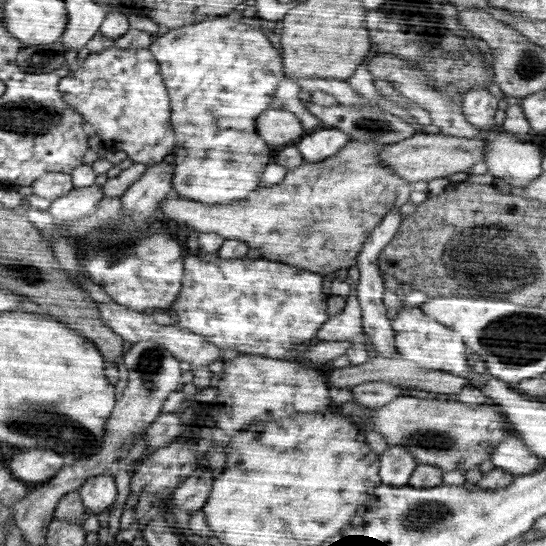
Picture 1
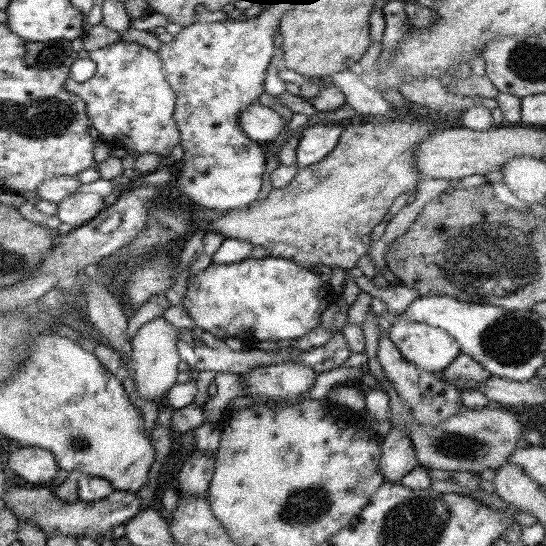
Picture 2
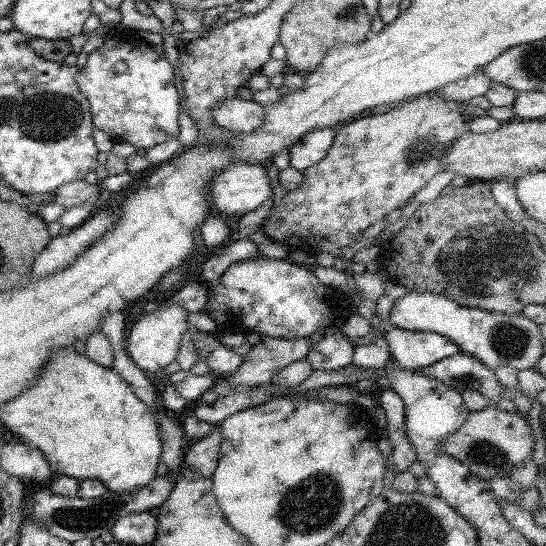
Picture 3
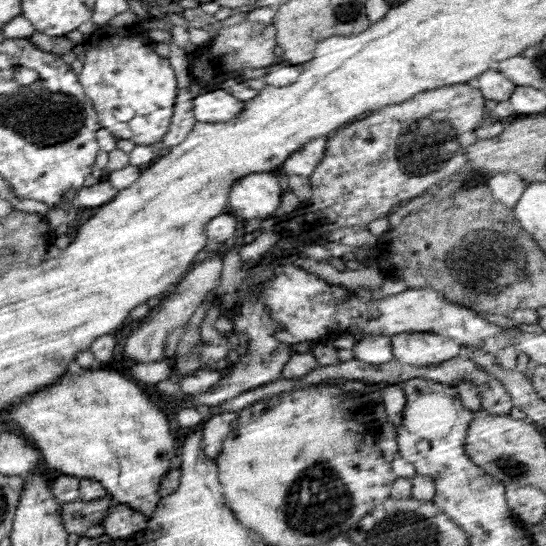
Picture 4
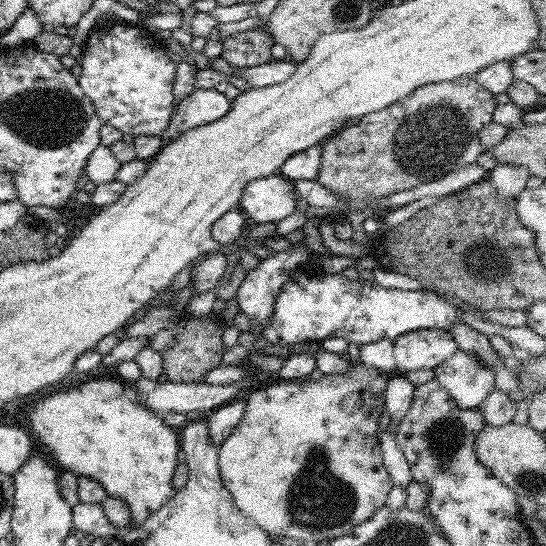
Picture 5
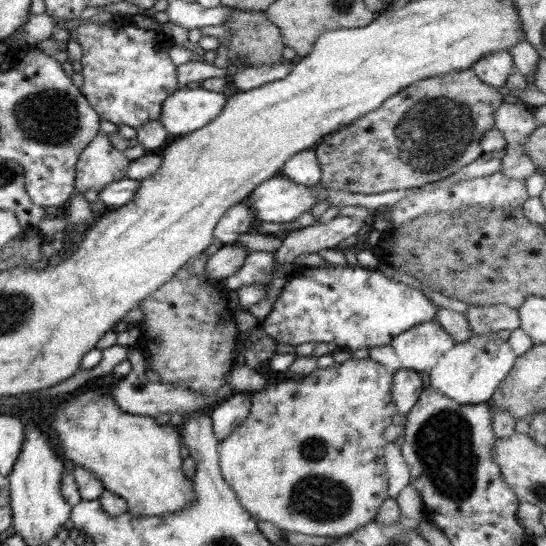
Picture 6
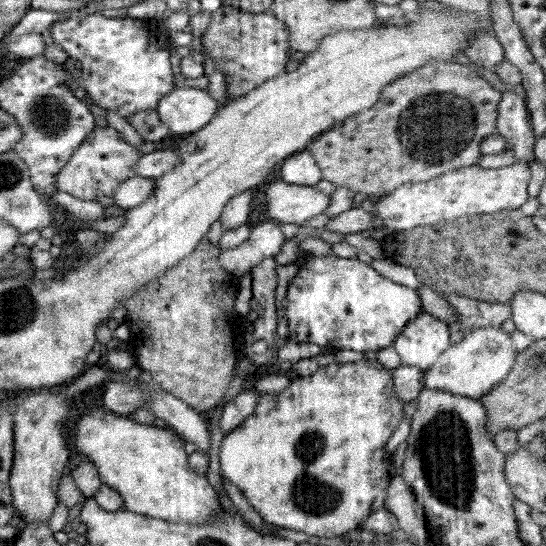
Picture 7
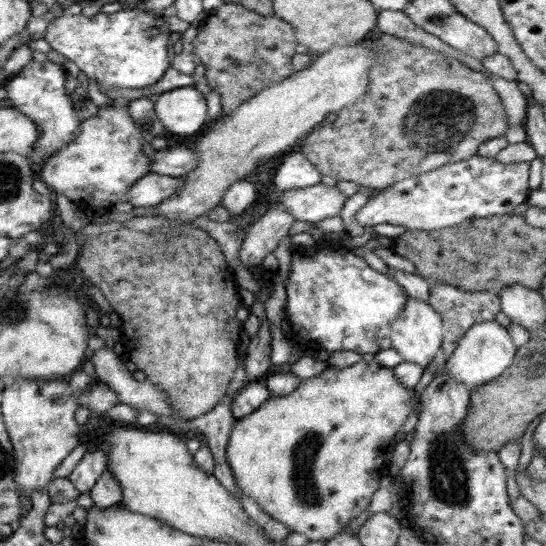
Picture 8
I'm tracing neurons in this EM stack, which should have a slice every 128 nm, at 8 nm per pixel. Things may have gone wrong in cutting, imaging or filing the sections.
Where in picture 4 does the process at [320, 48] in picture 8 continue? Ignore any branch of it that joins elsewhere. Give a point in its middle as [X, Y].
[300, 25]

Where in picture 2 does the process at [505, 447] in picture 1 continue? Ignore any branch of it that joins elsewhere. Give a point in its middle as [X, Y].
[540, 463]

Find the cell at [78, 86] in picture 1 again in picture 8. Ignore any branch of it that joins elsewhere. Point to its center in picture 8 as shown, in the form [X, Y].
[129, 50]

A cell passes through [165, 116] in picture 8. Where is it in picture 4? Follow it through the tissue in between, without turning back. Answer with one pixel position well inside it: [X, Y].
[214, 106]

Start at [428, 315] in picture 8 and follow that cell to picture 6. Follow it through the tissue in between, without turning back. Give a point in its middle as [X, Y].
[422, 345]

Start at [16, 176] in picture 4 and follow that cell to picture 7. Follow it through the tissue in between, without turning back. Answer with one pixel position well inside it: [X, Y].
[54, 122]

